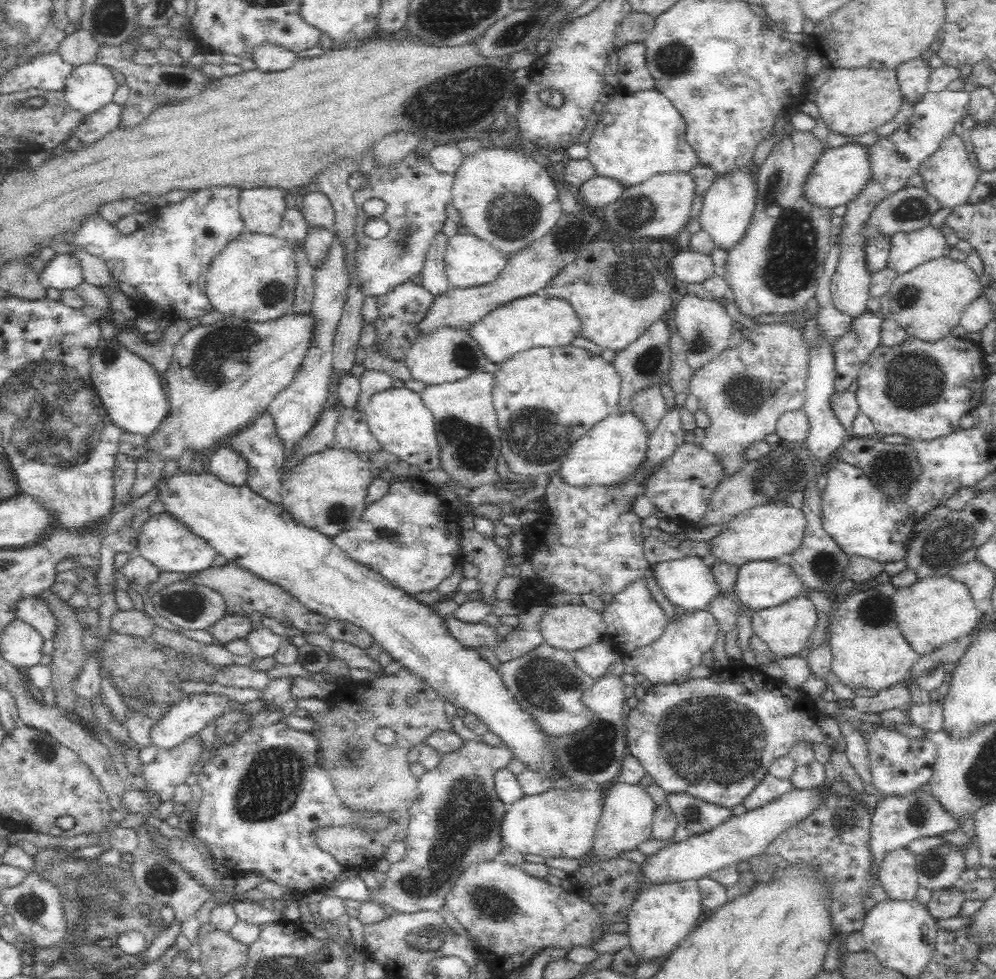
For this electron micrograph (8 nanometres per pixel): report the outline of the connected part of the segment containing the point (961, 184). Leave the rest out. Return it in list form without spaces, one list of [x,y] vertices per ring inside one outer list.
[[[949,132],[942,141],[939,151],[934,155],[928,156],[924,160],[918,174],[923,178],[923,184],[928,191],[944,206],[953,210],[955,206],[964,205],[968,201],[968,196],[972,194],[980,170],[974,167],[968,160],[968,152],[964,147],[964,137],[953,132]]]

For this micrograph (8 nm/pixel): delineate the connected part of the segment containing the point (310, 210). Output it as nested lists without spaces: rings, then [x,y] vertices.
[[[310,190],[304,196],[304,203],[300,207],[305,216],[308,226],[322,226],[323,228],[334,229],[335,209],[329,198],[318,190]]]

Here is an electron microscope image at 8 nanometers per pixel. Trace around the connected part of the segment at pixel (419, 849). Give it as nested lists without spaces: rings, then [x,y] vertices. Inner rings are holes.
[[[483,740],[466,741],[457,752],[442,755],[436,769],[420,776],[417,797],[409,810],[407,834],[402,840],[405,854],[396,863],[390,863],[386,879],[379,889],[372,890],[370,899],[380,901],[391,912],[437,911],[468,866],[501,859],[501,826],[508,807],[499,799],[494,780],[495,774],[506,769],[510,760],[518,759],[515,751],[506,744],[489,746]]]

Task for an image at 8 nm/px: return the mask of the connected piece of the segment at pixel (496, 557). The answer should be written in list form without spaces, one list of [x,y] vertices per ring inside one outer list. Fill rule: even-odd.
[[[460,528],[462,561],[478,566],[478,590],[482,600],[492,604],[497,582],[506,575],[504,572],[504,550],[496,544],[492,535],[486,536],[472,530]]]

